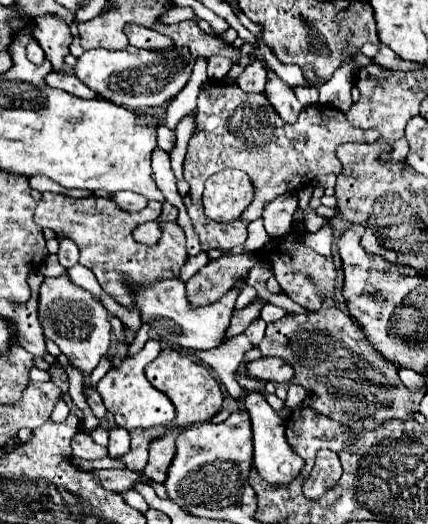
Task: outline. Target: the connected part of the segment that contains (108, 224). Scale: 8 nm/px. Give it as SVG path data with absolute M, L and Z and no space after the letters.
M45 192L36 206L34 221L40 227L56 231L60 237L72 239L80 249L80 263L96 275L100 287L108 295L112 295L120 305L132 309L132 297L128 297L128 291L124 289L126 283L138 285L138 283L152 283L156 279L178 277L180 267L188 259L184 231L176 223L166 225L160 243L156 247L140 245L132 239L132 231L136 225L156 219L161 211L162 203L158 201L148 202L144 211L130 213L117 207L112 200L94 195L74 199Z

